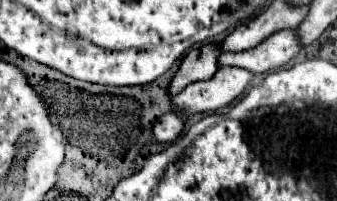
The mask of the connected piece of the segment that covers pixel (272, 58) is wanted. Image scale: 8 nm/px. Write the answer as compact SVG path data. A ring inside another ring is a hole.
M281 30L269 36L265 42L261 42L261 46L255 46L253 50L221 54L217 66L237 66L253 74L271 72L273 68L281 68L301 50L301 46L297 46L299 44L297 34L293 32L295 30Z

